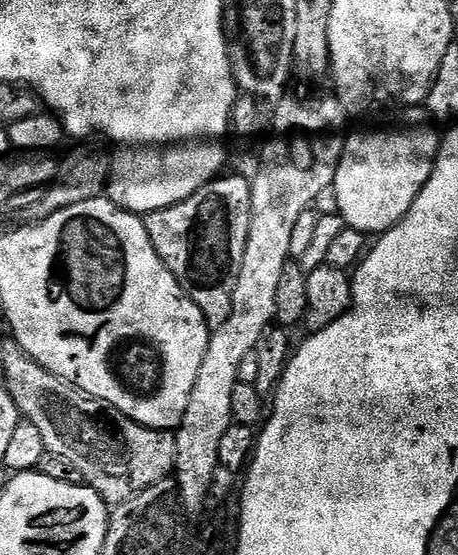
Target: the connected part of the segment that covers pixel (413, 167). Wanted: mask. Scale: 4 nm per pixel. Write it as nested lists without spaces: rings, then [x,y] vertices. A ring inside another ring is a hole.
[[[409,119],[394,127],[377,127],[346,138],[331,188],[331,195],[337,198],[336,210],[345,219],[346,228],[377,237],[397,226],[409,212],[415,197],[427,185],[437,160],[439,134],[432,127],[434,124],[425,119]]]

